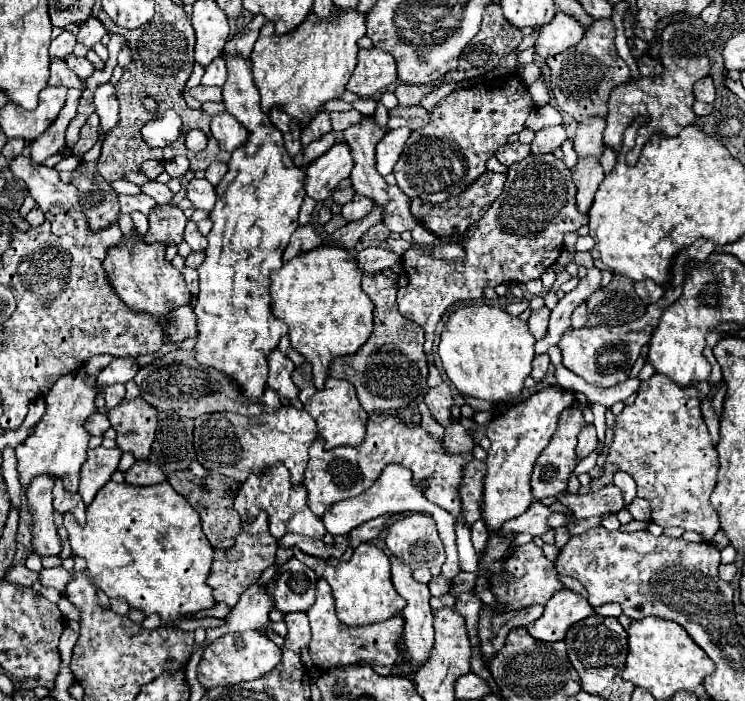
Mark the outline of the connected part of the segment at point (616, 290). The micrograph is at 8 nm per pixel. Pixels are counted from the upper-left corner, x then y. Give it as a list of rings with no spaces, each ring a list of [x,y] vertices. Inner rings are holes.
[[[625,276],[611,280],[607,286],[599,288],[587,300],[589,326],[621,326],[633,322],[645,314],[645,304],[635,294],[633,282]]]

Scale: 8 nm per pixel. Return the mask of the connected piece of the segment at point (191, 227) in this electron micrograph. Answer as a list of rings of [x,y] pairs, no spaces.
[[[187,222],[185,228],[185,242],[191,246],[191,250],[205,250],[207,248],[207,238],[197,230],[195,222]]]

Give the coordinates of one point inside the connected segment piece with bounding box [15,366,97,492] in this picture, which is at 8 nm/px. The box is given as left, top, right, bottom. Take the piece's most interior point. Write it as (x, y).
(57, 446)

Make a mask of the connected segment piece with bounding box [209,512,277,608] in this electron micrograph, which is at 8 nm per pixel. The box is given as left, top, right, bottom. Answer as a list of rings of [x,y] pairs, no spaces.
[[[261,512],[261,516],[257,516],[251,524],[243,522],[243,532],[235,538],[235,546],[229,552],[215,552],[215,562],[209,574],[209,586],[213,586],[215,601],[224,602],[233,608],[239,596],[261,576],[261,562],[257,560],[265,560],[265,568],[269,568],[275,562],[275,552],[277,540],[269,534],[265,512]]]

